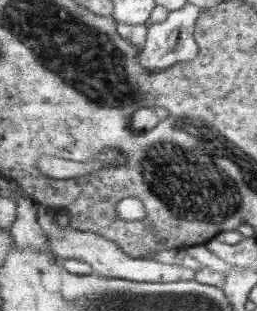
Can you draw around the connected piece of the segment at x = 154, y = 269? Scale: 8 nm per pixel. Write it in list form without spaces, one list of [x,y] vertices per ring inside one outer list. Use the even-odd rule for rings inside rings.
[[[40,205],[38,219],[40,225],[48,234],[48,238],[50,238],[51,253],[54,253],[56,257],[85,261],[93,267],[94,273],[104,278],[122,278],[148,283],[170,283],[172,281],[190,281],[196,275],[195,269],[183,265],[172,265],[166,262],[132,257],[129,253],[122,251],[114,241],[90,231],[78,231],[79,229],[73,228],[70,223],[62,227],[56,222],[56,213],[50,211],[50,209],[46,205]]]

